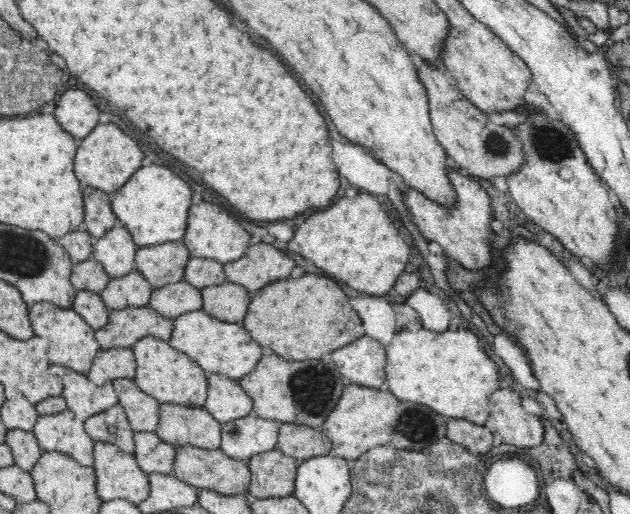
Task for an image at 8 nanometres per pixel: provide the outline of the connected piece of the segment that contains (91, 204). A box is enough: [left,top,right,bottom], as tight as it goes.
[83,186,119,239]

